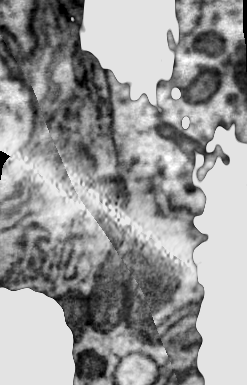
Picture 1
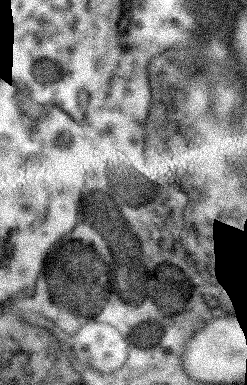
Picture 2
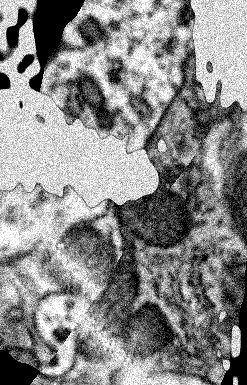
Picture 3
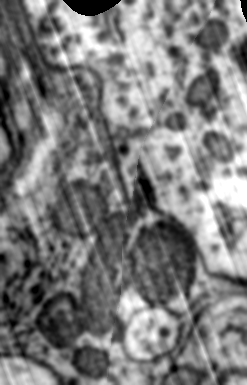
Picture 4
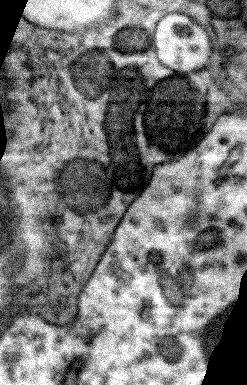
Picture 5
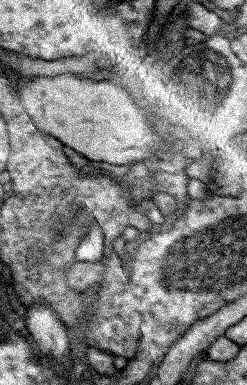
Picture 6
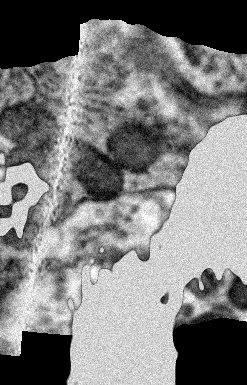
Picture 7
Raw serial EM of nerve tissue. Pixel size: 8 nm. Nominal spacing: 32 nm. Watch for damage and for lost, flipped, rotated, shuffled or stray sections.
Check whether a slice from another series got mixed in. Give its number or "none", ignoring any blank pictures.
6

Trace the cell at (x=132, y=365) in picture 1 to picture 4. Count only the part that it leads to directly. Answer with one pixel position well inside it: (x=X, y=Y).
(x=150, y=334)

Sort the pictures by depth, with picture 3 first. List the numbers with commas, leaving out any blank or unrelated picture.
3, 5, 4, 2, 7, 1

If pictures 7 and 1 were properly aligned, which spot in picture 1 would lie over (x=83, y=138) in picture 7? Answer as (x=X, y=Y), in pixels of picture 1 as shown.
(x=103, y=254)

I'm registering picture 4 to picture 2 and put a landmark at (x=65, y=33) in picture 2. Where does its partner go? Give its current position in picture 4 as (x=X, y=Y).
(x=176, y=35)

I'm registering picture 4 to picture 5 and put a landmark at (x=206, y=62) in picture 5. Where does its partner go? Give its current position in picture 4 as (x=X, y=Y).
(x=180, y=322)

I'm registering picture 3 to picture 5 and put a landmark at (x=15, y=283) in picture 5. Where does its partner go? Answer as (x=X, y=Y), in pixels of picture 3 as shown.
(x=229, y=120)

